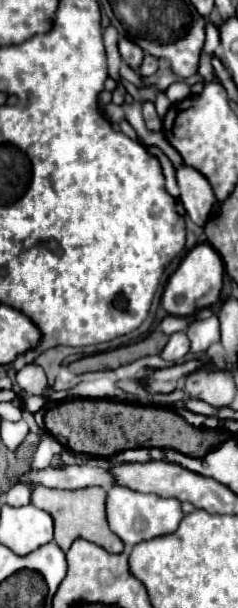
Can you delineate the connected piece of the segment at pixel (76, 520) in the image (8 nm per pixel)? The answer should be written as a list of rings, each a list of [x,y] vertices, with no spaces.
[[[36,486],[32,490],[32,504],[38,506],[40,510],[48,512],[54,518],[54,542],[64,552],[68,552],[72,542],[78,538],[94,542],[110,554],[124,552],[124,542],[108,528],[104,500],[106,500],[104,488],[84,488],[84,490],[70,492],[70,490],[54,490],[54,488],[46,488],[46,486]]]

